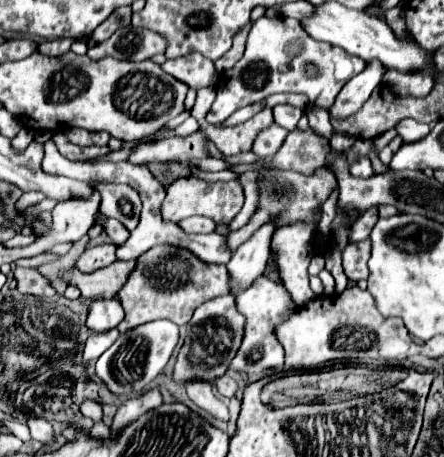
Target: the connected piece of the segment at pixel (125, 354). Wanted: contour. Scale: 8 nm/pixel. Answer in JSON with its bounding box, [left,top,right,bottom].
[96,319,178,395]

